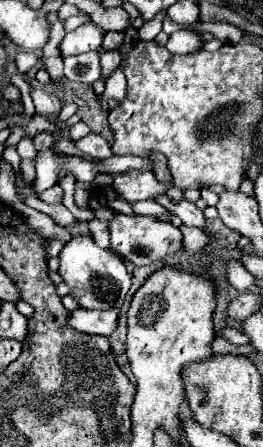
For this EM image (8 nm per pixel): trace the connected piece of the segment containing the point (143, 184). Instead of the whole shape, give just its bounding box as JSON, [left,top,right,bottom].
[114,169,168,203]

